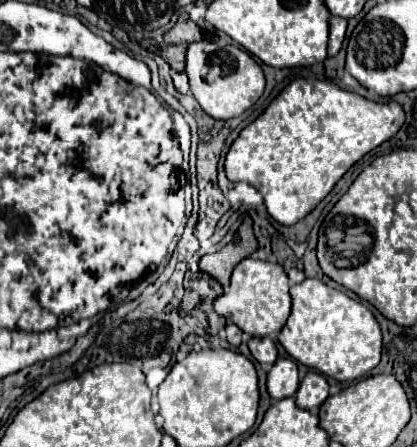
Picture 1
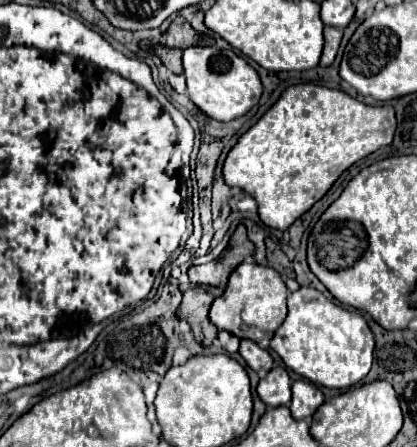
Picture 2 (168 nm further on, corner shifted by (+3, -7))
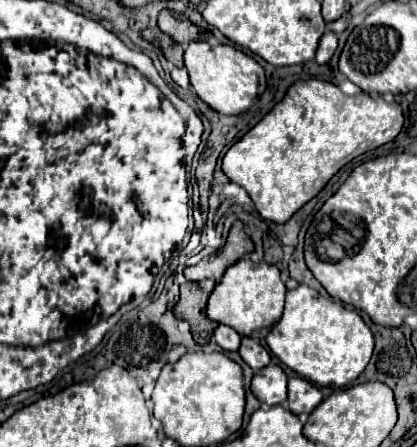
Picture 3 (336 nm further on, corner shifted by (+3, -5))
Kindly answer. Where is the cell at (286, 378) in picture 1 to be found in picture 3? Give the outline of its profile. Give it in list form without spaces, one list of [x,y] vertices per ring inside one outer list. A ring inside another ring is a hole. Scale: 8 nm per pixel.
[[[268,365],[254,375],[250,389],[258,401],[266,405],[280,405],[288,399],[286,381],[288,377],[280,365]]]

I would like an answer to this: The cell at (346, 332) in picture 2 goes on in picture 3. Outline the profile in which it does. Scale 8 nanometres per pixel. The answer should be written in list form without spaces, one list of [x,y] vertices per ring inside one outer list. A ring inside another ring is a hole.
[[[306,285],[286,293],[284,315],[268,333],[266,343],[286,367],[320,387],[350,385],[366,369],[374,349],[374,337],[358,311],[322,297]],[[304,373],[316,373],[316,377]]]

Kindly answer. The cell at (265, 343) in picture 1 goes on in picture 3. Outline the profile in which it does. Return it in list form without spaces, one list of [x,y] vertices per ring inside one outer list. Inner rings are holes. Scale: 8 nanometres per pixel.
[[[242,337],[242,343],[240,343],[238,353],[240,353],[240,357],[242,357],[254,371],[258,371],[258,369],[262,369],[262,367],[266,367],[266,365],[270,363],[268,351],[266,351],[258,341],[254,341],[254,339],[250,339],[250,337]]]

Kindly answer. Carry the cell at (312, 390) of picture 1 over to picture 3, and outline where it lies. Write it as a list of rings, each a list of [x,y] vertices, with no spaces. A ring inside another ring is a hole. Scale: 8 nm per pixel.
[[[302,377],[288,381],[288,407],[296,415],[310,415],[322,401],[320,389]]]

